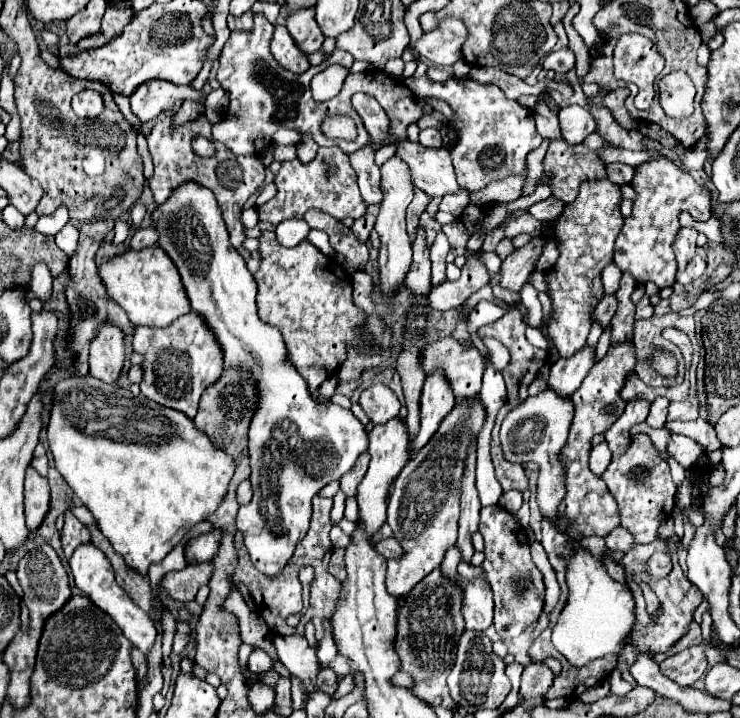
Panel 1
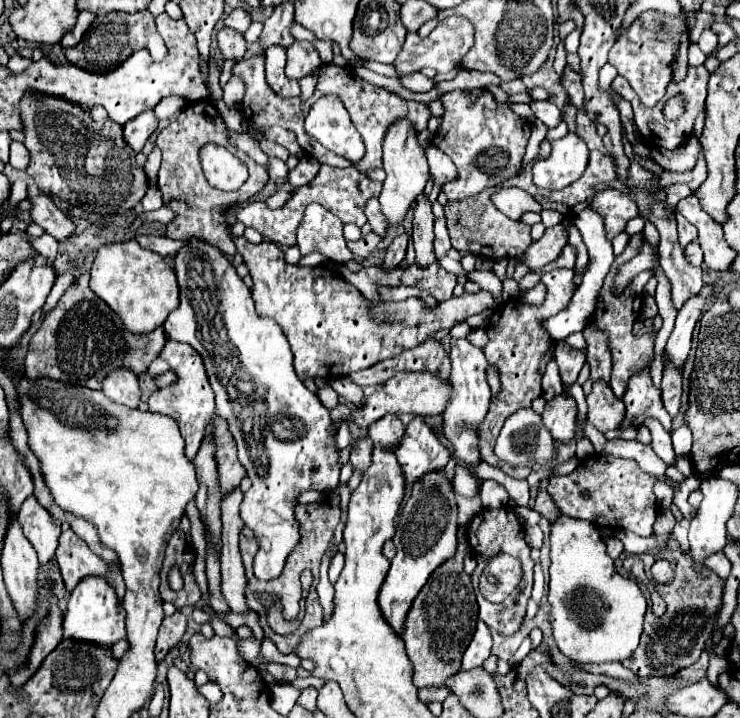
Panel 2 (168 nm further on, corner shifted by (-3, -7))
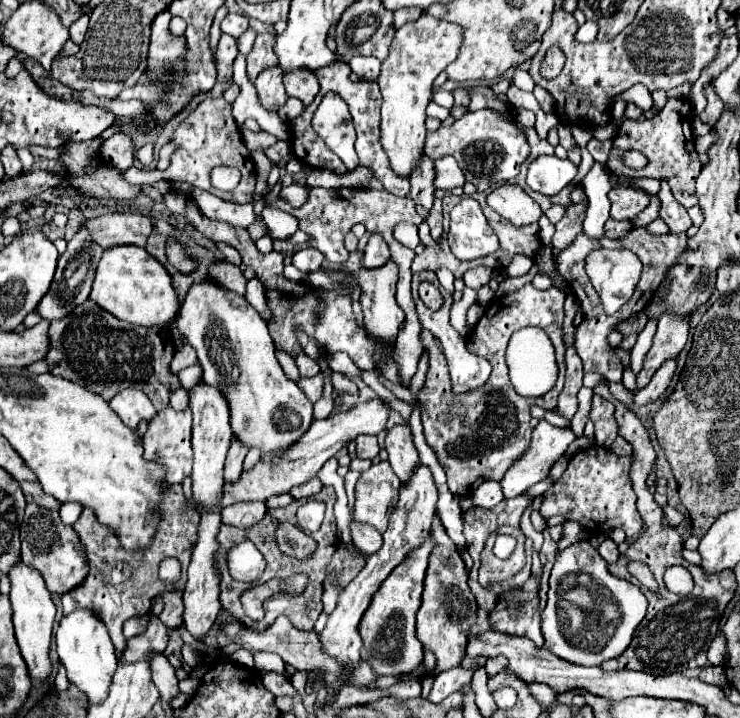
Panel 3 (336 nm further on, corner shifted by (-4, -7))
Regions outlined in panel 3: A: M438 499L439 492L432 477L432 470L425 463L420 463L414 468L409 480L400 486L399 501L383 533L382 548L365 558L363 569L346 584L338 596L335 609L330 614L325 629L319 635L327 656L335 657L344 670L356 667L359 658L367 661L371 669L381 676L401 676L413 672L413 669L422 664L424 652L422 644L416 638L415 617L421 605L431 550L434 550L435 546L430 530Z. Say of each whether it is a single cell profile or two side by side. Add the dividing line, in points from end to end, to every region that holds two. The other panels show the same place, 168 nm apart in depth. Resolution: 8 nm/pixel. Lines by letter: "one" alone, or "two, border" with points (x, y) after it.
A: two, border (429, 531), (371, 597), (358, 625), (362, 642), (361, 657)

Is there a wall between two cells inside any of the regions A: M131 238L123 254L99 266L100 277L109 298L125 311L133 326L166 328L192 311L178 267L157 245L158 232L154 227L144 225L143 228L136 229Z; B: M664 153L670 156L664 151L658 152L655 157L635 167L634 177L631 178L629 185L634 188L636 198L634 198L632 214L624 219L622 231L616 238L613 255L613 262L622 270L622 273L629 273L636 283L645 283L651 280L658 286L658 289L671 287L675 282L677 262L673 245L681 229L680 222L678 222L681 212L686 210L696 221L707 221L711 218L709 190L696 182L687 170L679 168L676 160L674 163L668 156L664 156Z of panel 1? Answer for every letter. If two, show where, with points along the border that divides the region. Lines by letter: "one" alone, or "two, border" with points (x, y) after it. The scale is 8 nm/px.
A: two, border (156, 245), (154, 244), (139, 250), (128, 248)
B: one

